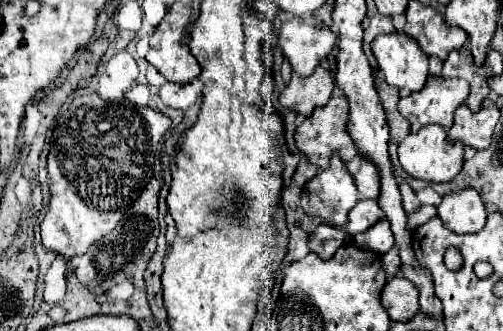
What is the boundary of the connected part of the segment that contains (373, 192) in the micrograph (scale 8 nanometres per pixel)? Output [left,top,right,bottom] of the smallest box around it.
[355,161,380,199]

